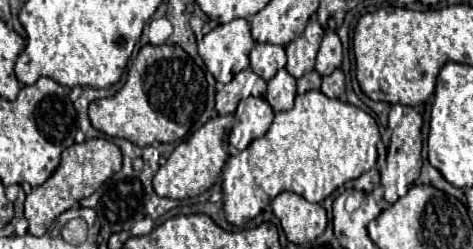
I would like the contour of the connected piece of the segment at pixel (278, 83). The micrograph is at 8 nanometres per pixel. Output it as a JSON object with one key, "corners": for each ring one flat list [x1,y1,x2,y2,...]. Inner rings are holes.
{"corners":[[280,70,268,82,268,92,264,98,274,108,274,112,290,110,294,104,294,98,296,98,296,80,286,70]]}

